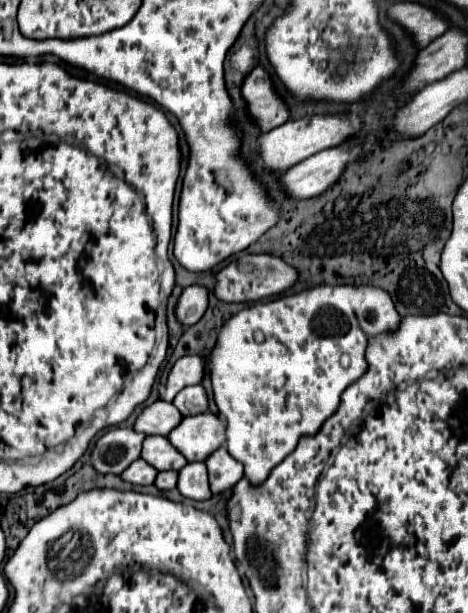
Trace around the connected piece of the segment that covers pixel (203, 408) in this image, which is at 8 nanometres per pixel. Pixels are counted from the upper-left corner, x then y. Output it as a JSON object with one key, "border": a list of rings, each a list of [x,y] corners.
{"border":[[[188,386],[176,394],[172,400],[182,416],[194,416],[208,412],[208,398],[202,386]]]}

